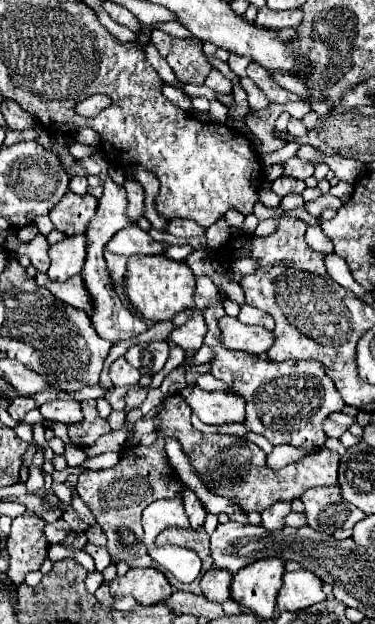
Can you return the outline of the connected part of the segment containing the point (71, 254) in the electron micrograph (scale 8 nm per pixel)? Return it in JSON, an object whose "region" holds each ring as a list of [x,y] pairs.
{"region":[[[74,234],[66,236],[62,242],[52,244],[48,250],[50,256],[50,280],[64,282],[74,274],[80,274],[86,258],[86,236]]]}

